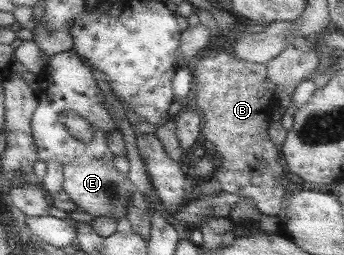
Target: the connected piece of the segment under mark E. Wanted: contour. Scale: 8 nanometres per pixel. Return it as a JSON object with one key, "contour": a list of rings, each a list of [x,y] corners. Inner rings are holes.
{"contour":[[[90,160],[90,162],[68,162],[62,166],[62,191],[66,194],[68,199],[75,205],[76,210],[86,214],[90,214],[94,218],[105,216],[109,220],[118,222],[120,218],[125,218],[130,194],[135,191],[132,183],[126,178],[119,175],[111,160],[104,162],[104,160]]]}

